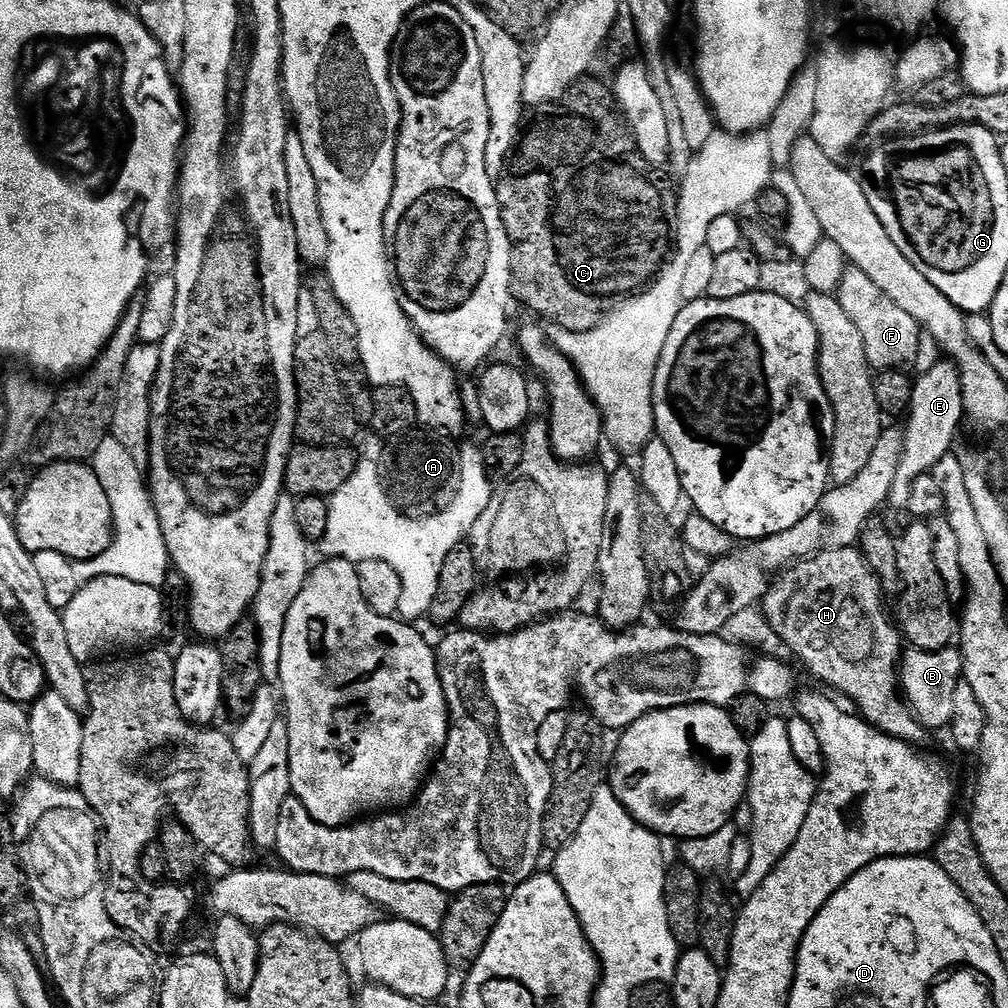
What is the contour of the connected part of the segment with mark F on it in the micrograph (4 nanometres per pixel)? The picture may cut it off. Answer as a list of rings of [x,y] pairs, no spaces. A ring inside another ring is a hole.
[[[848,266],[842,274],[840,287],[834,293],[840,301],[842,310],[850,317],[850,322],[858,326],[858,334],[862,334],[862,342],[866,346],[868,365],[877,373],[886,371],[908,370],[913,367],[918,357],[922,329],[902,306],[890,302],[886,294],[862,270]]]

